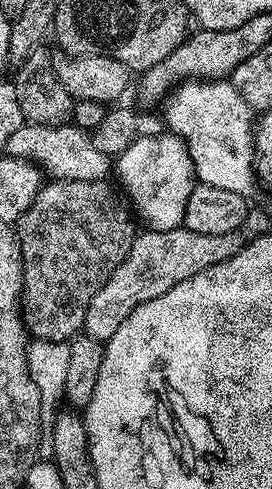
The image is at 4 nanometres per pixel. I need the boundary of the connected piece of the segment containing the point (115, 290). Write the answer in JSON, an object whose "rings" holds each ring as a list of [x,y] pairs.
{"rings":[[[183,226],[165,232],[141,231],[130,246],[130,254],[110,274],[110,278],[100,287],[98,294],[90,298],[90,306],[86,310],[83,331],[98,341],[106,342],[126,322],[126,318],[142,302],[150,302],[150,298],[158,298],[166,294],[166,290],[174,290],[178,282],[186,282],[186,278],[194,278],[206,266],[218,266],[218,262],[226,262],[226,258],[234,258],[238,250],[246,243],[243,231],[230,234],[194,234],[194,230]]]}

